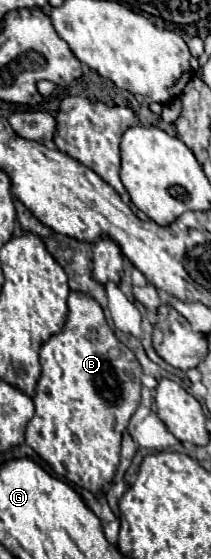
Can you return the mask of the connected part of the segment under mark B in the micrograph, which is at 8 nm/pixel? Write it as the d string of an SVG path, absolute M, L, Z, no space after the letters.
M82 291L68 295L68 319L60 333L52 335L40 347L42 375L36 385L36 413L26 425L26 443L66 481L88 491L100 491L110 483L120 463L120 441L132 413L140 403L142 367L136 355L108 327L102 307Z

